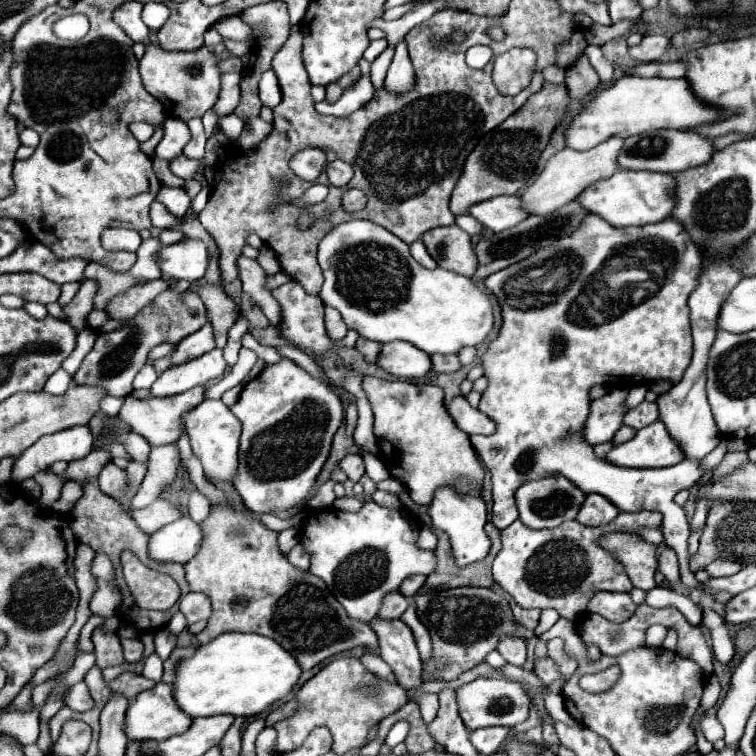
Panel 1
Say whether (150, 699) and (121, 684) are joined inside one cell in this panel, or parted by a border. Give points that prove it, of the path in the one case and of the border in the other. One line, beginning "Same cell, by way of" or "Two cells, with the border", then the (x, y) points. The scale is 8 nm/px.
Two cells, with the border (130, 701), (133, 701), (141, 692), (154, 688), (156, 684)

